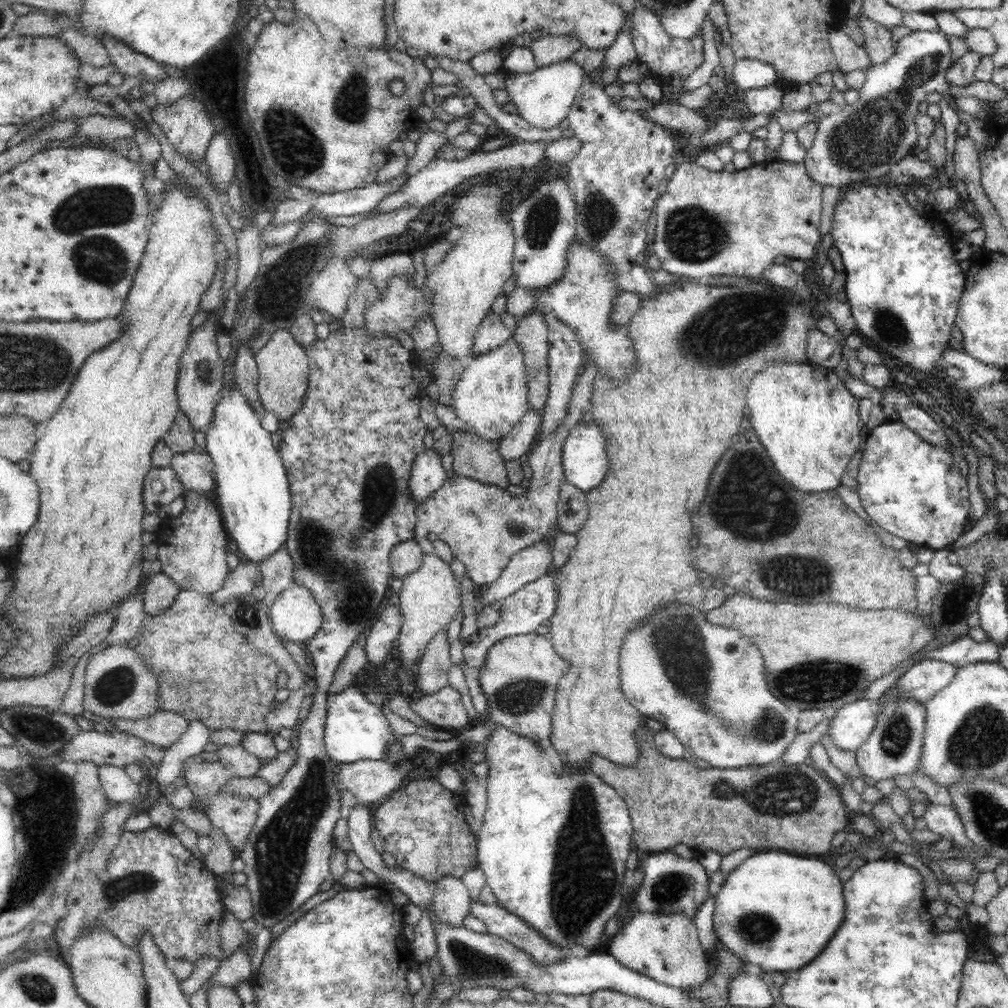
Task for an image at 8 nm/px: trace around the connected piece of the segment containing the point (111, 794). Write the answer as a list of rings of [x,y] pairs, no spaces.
[[[99,766],[99,779],[112,805],[132,801],[139,803],[139,784],[134,783],[124,769],[114,766]]]

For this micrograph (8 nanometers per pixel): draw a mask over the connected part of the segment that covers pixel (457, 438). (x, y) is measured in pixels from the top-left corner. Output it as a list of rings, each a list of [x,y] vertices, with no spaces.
[[[454,433],[453,469],[458,476],[470,477],[506,489],[510,486],[506,460],[500,454],[500,442],[478,437],[475,433]]]

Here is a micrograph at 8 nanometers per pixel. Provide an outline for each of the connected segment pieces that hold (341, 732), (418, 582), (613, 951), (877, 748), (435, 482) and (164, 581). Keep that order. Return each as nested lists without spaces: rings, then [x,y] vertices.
[[[362,686],[348,687],[327,701],[325,749],[336,764],[352,764],[359,760],[384,761],[387,750],[399,739],[381,707],[368,701],[366,691]]]
[[[434,553],[425,554],[422,566],[402,579],[403,587],[399,599],[403,623],[398,637],[398,660],[407,672],[414,672],[418,668],[414,666],[426,654],[429,642],[442,631],[446,631],[448,625],[456,620],[461,606],[460,583],[454,579],[448,564]]]
[[[682,912],[671,914],[637,913],[622,930],[609,938],[605,951],[611,954],[620,964],[654,979],[659,984],[666,984],[672,988],[684,991],[696,989],[706,980],[707,953],[701,945],[697,926],[693,922],[693,918]]]
[[[884,697],[881,711],[877,716],[877,723],[870,733],[868,740],[855,750],[856,760],[860,772],[866,778],[878,782],[893,779],[896,776],[914,774],[919,771],[921,752],[925,739],[925,710],[924,705],[916,701]]]
[[[426,449],[415,458],[408,489],[414,501],[420,505],[431,492],[442,488],[448,478],[442,466],[441,455],[434,449]]]
[[[160,572],[153,575],[143,592],[143,609],[146,617],[155,617],[169,610],[181,590],[170,577]]]

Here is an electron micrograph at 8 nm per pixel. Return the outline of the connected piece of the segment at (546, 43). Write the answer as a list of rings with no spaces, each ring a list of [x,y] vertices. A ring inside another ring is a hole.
[[[544,35],[532,41],[530,48],[539,67],[570,59],[583,44],[574,35]]]

